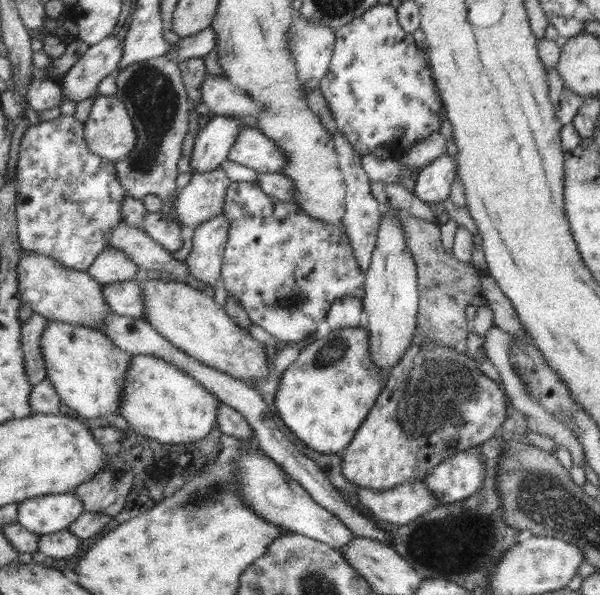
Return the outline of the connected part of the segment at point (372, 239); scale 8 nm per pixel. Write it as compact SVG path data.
M339 130L332 135L332 139L334 140L334 148L338 155L338 166L345 186L343 230L349 236L356 262L365 274L369 269L372 253L377 243L378 227L380 226L380 219L383 217L383 206L371 193L371 181L367 172L362 168L362 156L353 149L345 134L342 134Z

